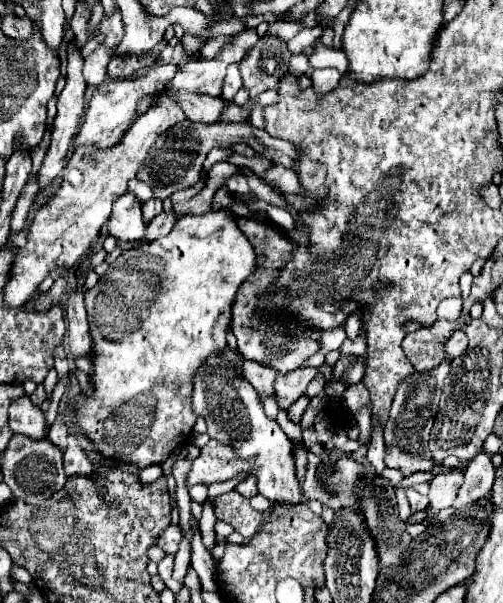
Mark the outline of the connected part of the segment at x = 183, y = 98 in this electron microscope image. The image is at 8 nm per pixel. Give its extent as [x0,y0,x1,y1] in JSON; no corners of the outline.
[177,92,229,122]

